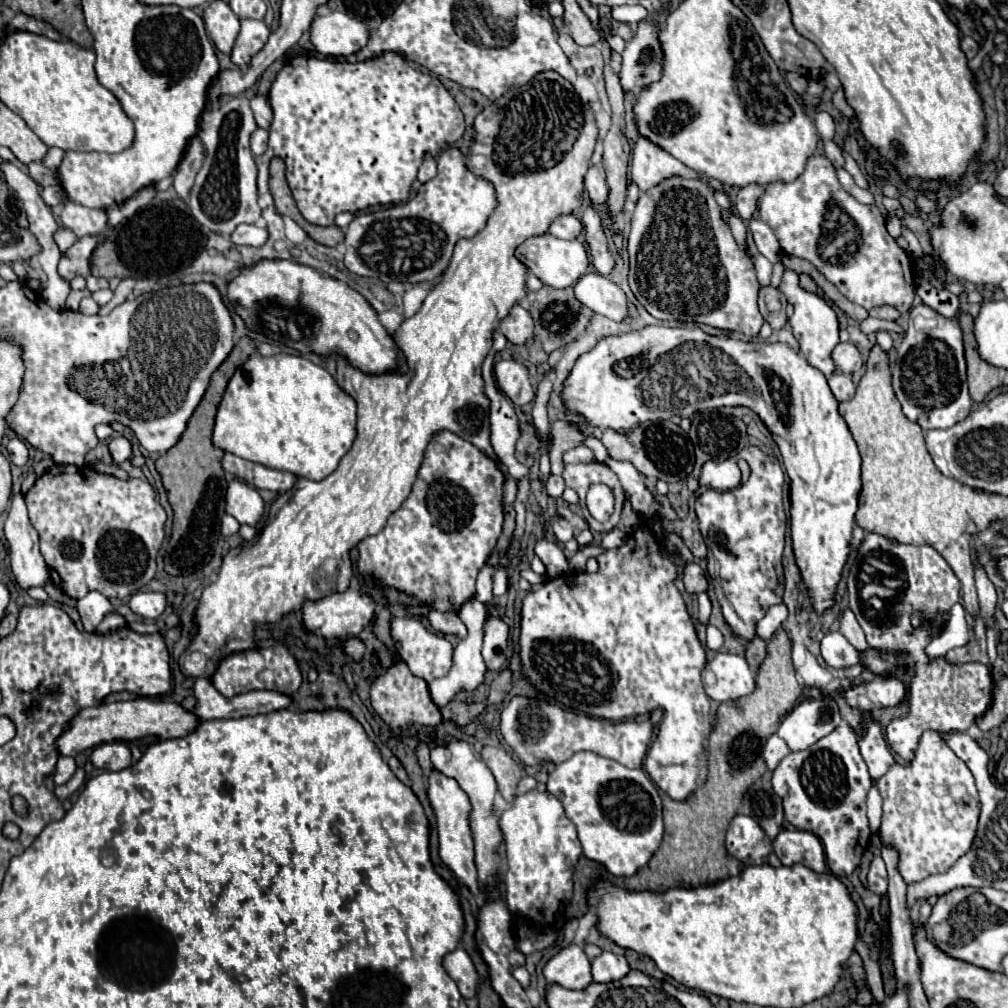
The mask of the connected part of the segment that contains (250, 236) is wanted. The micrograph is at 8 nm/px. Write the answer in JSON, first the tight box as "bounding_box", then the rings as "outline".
{"bounding_box":[232,224,268,246],"outline":[[[240,224],[234,232],[232,232],[232,242],[238,246],[264,246],[268,240],[268,230],[266,228],[258,228],[254,224]]]}

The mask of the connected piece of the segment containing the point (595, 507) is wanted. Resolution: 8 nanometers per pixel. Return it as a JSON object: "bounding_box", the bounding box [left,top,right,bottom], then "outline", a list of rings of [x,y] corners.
{"bounding_box":[586,484,614,522],"outline":[[[592,484],[592,488],[586,494],[586,506],[596,520],[606,522],[614,512],[612,490],[606,484]]]}

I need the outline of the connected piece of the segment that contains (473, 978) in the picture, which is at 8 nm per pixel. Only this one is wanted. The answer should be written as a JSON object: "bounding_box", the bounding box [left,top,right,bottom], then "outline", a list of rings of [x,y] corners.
{"bounding_box":[444,948,478,998],"outline":[[[456,948],[444,958],[444,968],[452,976],[452,980],[458,984],[460,994],[464,998],[472,998],[478,988],[478,972],[466,954],[464,948]]]}

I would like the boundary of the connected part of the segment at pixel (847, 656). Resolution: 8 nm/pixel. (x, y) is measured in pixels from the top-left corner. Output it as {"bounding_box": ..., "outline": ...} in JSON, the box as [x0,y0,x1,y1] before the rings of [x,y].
{"bounding_box":[820,632,879,668],"outline":[[[828,632],[822,642],[820,642],[820,652],[822,658],[828,666],[832,668],[846,668],[852,666],[856,662],[860,662],[862,655],[866,657],[879,657],[879,652],[875,649],[868,649],[864,654],[860,650],[856,650],[840,632]]]}

